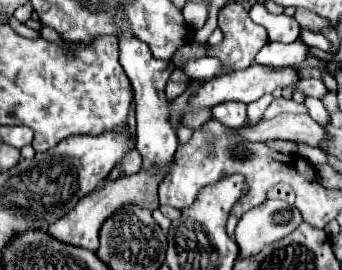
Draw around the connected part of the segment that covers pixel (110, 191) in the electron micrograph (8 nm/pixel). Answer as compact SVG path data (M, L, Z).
M136 173L130 177L120 177L116 181L110 183L102 183L98 189L94 189L90 195L86 195L84 199L78 201L78 205L74 207L74 211L66 213L64 217L60 217L56 223L52 223L46 233L52 239L58 239L60 243L72 243L74 247L82 247L82 249L90 249L96 251L98 249L98 231L100 225L122 205L128 203L138 203L144 209L154 211L158 207L158 185L162 183L162 175L150 175L150 173Z

